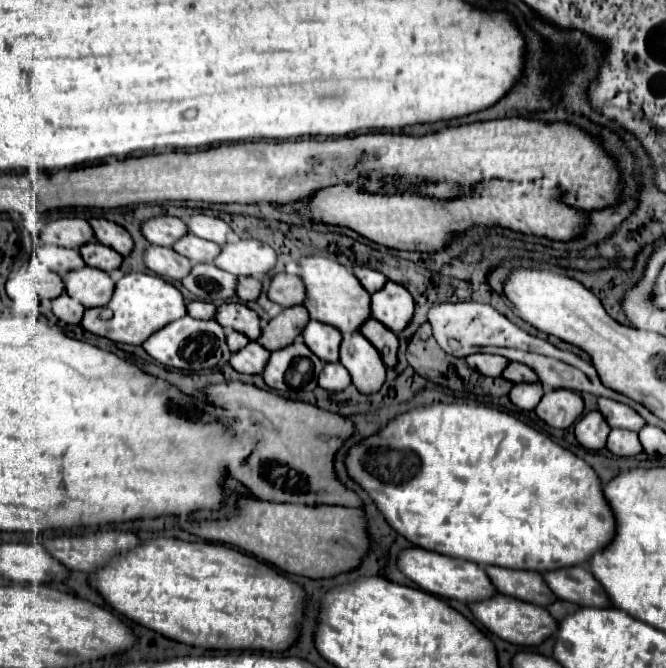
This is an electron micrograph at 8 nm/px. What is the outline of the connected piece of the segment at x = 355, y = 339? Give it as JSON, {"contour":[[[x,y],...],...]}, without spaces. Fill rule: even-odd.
{"contour":[[[350,334],[340,344],[340,362],[362,394],[378,392],[386,380],[386,368],[376,348],[360,334]]]}

